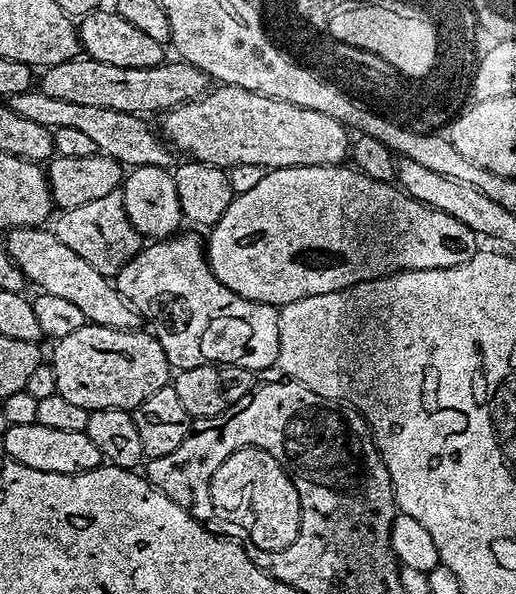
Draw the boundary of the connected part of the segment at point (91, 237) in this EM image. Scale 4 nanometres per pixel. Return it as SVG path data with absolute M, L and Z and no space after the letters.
M123 190L106 193L106 197L90 201L86 205L78 205L78 209L60 211L55 219L54 230L58 241L62 241L62 245L70 245L70 249L74 249L74 253L78 253L82 261L94 265L98 273L109 277L115 277L142 246L140 231L134 229L126 213Z

